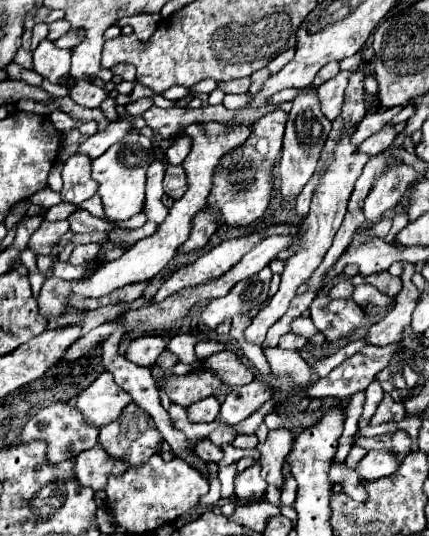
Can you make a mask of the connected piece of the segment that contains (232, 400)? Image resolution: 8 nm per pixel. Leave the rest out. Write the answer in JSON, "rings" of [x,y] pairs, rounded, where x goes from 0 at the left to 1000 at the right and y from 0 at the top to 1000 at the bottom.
{"rings":[[[585,713],[571,720],[552,720],[538,728],[515,754],[510,787],[520,791],[557,791],[580,780],[594,765],[604,765],[632,743],[632,728],[618,713]]]}

